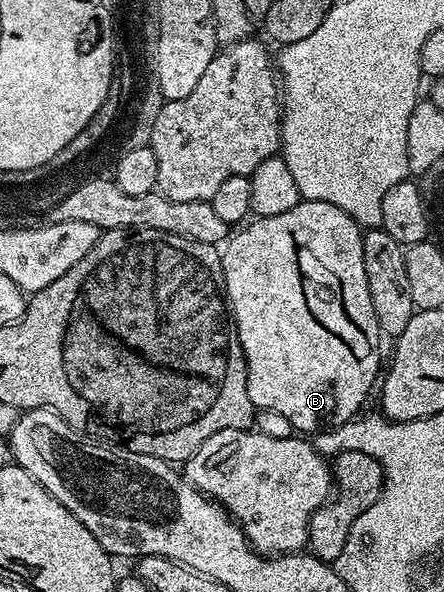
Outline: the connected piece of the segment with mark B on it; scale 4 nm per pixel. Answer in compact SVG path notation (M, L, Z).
M306 199L298 205L294 205L294 209L290 209L290 213L278 213L278 217L266 217L265 219L253 218L251 222L241 226L237 231L240 232L237 235L235 232L227 240L222 251L223 294L226 296L226 302L244 350L244 360L248 366L250 401L261 411L282 413L282 417L286 417L286 421L290 421L293 432L296 433L304 433L300 431L327 433L333 427L340 427L343 423L351 423L361 414L360 406L367 401L368 394L372 391L372 382L376 379L376 366L380 363L380 342L382 342L382 336L378 329L378 317L374 317L374 305L370 305L370 285L366 285L366 265L362 261L364 237L360 224L350 218L342 209L338 209L334 205L326 205L326 201Z

